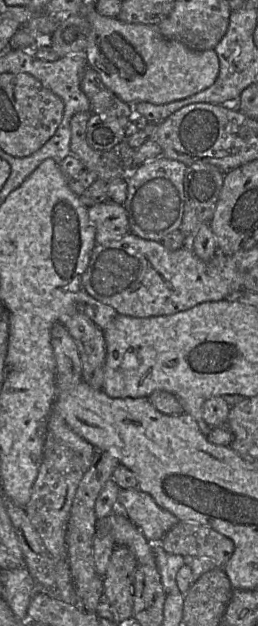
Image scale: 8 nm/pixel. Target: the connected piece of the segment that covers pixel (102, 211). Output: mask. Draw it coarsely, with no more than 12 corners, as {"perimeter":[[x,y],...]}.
{"perimeter":[[105,201],[88,208],[96,244],[129,231],[122,204]]}

